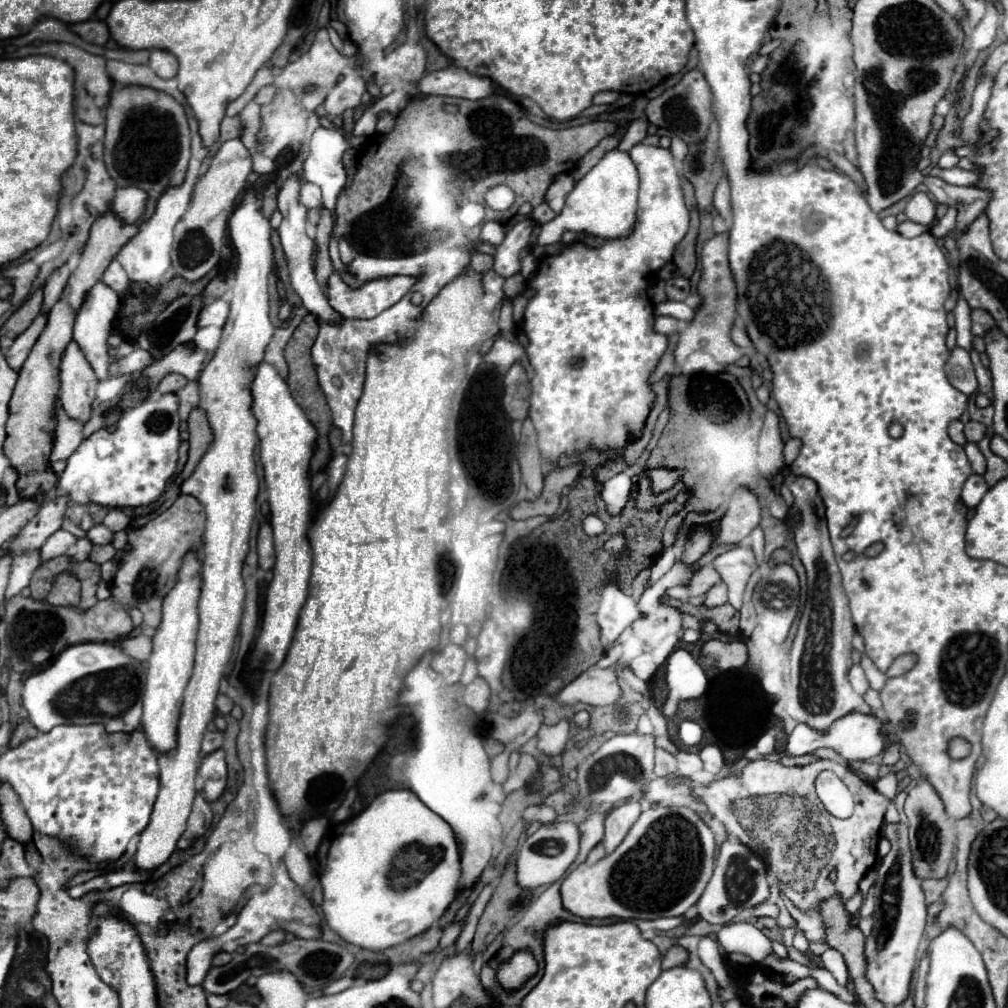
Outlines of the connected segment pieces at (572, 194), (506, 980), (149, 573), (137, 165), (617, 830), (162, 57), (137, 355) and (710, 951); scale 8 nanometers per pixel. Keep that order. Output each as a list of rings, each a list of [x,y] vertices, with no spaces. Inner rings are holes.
[[[611,149],[603,155],[603,159],[583,177],[575,183],[575,187],[569,191],[569,197],[565,199],[563,213],[555,217],[553,221],[541,225],[541,233],[537,243],[541,245],[553,245],[559,243],[563,231],[577,231],[577,233],[589,233],[603,239],[615,239],[625,237],[631,233],[635,225],[635,211],[637,211],[637,187],[639,187],[639,175],[637,167],[633,165],[629,151]]]
[[[519,951],[499,967],[497,977],[505,989],[517,989],[531,975],[535,975],[535,971],[537,971],[537,961],[533,959],[533,955],[529,951]]]
[[[179,495],[179,499],[161,515],[151,519],[145,527],[129,533],[129,543],[133,549],[121,557],[119,571],[113,579],[111,591],[113,599],[121,605],[135,605],[145,615],[145,625],[155,627],[161,623],[163,597],[177,583],[177,571],[183,563],[185,553],[201,551],[201,537],[205,529],[205,509],[191,495]]]
[[[115,87],[107,107],[107,135],[105,135],[105,167],[111,179],[125,187],[133,185],[147,193],[143,217],[155,209],[157,197],[167,189],[181,185],[189,163],[191,133],[187,113],[171,95],[149,87]]]
[[[635,799],[621,803],[607,815],[605,837],[603,837],[603,845],[607,853],[611,853],[623,841],[623,837],[627,835],[627,831],[631,829],[631,825],[637,821],[639,815],[641,815],[641,805]]]
[[[153,49],[151,51],[151,57],[149,57],[149,67],[163,79],[171,79],[177,75],[177,57],[169,51],[163,51],[163,49]]]
[[[135,347],[135,351],[133,351],[129,357],[119,359],[119,367],[121,367],[121,371],[139,373],[139,371],[143,371],[147,365],[151,365],[153,361],[155,361],[155,357],[151,355],[151,351],[141,349],[141,347]]]
[[[701,937],[701,941],[699,941],[699,957],[701,957],[703,965],[713,971],[717,983],[721,987],[727,987],[731,977],[729,977],[729,971],[723,965],[723,957],[721,957],[717,941],[713,941],[711,937]]]

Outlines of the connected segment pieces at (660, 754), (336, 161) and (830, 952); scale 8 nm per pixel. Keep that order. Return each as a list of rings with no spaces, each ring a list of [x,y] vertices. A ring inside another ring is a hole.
[[[655,749],[655,773],[659,777],[665,777],[665,775],[673,775],[677,771],[677,761],[675,757],[667,751],[667,749]]]
[[[319,127],[313,133],[311,153],[303,165],[303,179],[321,187],[325,207],[333,213],[335,201],[347,179],[341,163],[345,149],[345,137],[337,129]]]
[[[829,947],[829,949],[822,954],[822,962],[824,967],[828,967],[839,984],[846,984],[848,980],[848,970],[841,953]]]

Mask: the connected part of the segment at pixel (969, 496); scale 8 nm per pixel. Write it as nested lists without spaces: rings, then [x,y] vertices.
[[[971,473],[971,475],[967,477],[967,481],[965,481],[965,485],[963,485],[961,499],[963,499],[963,503],[965,503],[967,507],[977,507],[979,501],[983,499],[983,495],[987,493],[987,489],[989,489],[987,481],[985,481],[981,475]]]

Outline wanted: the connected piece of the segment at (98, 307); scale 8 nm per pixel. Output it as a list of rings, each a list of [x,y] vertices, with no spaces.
[[[97,281],[93,285],[93,289],[89,289],[77,319],[75,319],[75,329],[73,329],[73,339],[79,343],[79,347],[83,349],[87,361],[91,363],[91,367],[95,369],[97,377],[103,381],[107,377],[107,369],[109,369],[109,357],[107,357],[107,337],[111,335],[111,327],[113,327],[113,317],[117,313],[119,307],[119,295],[109,289],[109,285],[105,285],[103,281]]]

